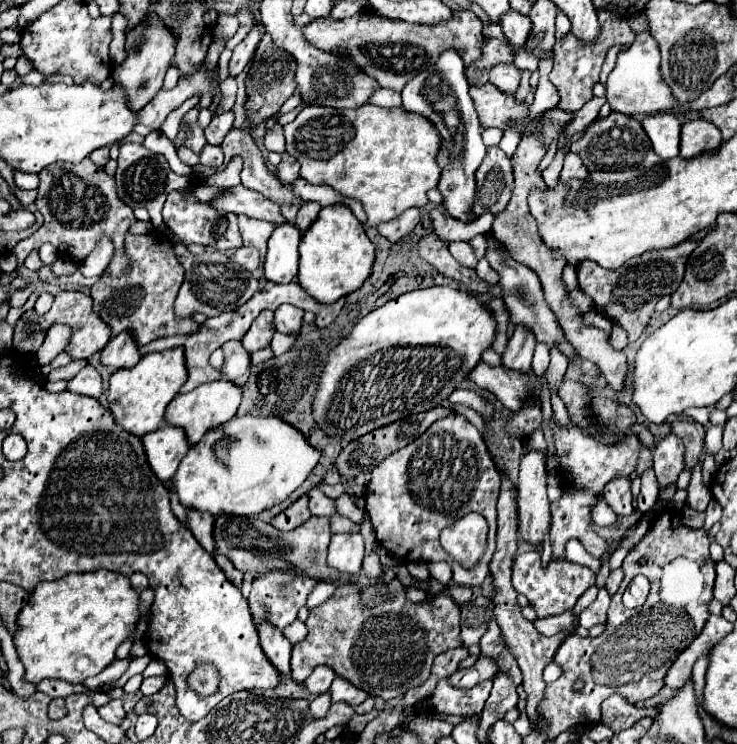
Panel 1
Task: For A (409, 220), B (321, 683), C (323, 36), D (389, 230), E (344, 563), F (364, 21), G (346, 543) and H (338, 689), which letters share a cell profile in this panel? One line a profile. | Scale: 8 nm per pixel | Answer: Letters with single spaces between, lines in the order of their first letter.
A D
B
C F
E G
H

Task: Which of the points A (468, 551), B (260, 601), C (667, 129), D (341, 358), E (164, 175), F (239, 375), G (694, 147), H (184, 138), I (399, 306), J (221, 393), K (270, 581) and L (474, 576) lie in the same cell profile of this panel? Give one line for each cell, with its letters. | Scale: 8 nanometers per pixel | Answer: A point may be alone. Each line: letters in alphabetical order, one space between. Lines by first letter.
A
B K
C
D I
E
F
G
H
J
L

